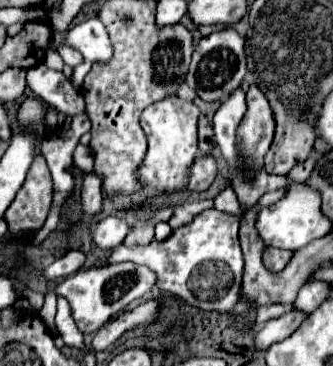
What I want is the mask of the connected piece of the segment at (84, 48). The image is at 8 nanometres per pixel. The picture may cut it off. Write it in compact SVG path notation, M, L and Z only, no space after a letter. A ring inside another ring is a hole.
M99 17L81 21L63 33L57 33L53 29L51 47L57 49L59 45L69 45L69 47L77 49L83 56L83 63L74 68L70 80L76 89L81 88L85 75L90 71L95 61L107 61L113 55L113 47L111 47L107 29L99 21Z

